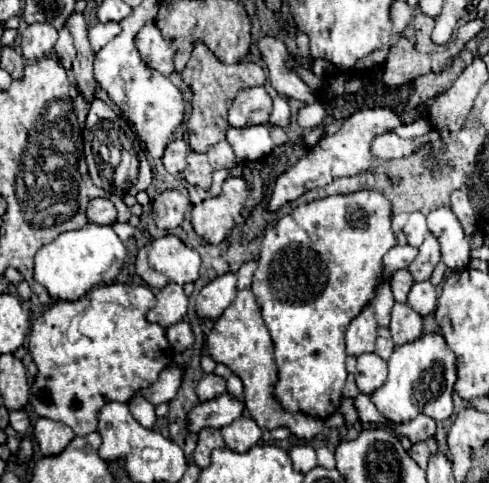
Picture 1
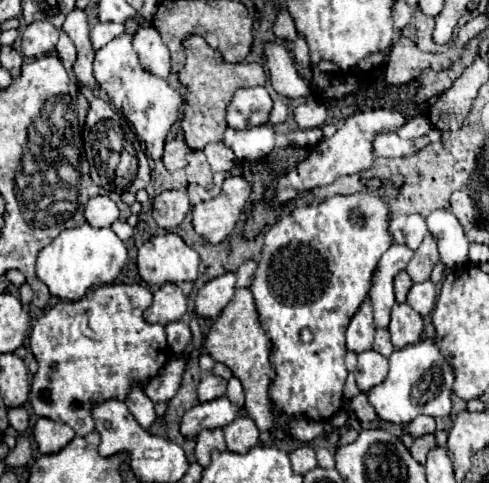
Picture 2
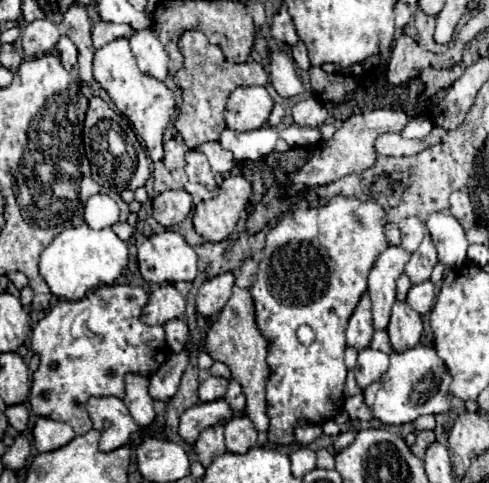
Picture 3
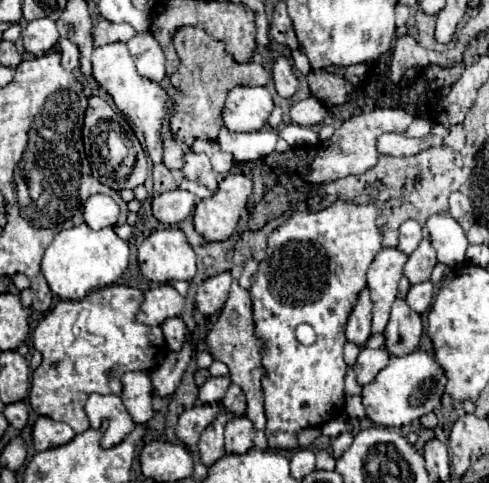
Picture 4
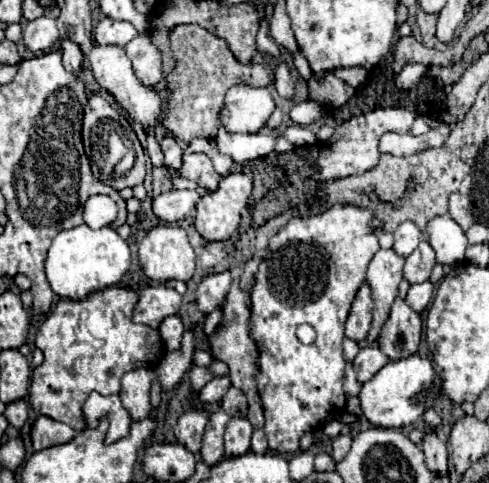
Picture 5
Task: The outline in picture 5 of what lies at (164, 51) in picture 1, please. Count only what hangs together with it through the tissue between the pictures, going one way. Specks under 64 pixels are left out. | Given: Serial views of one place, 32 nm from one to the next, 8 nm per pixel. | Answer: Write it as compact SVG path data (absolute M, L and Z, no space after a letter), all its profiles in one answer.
M148 34L136 36L126 44L126 54L132 60L132 68L140 84L154 86L162 80L162 60L156 46L150 42Z

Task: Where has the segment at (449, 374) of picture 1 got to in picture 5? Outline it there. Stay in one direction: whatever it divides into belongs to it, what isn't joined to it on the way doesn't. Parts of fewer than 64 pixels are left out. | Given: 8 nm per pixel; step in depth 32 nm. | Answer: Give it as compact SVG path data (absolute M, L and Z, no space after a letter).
M418 354L408 356L404 360L388 362L372 380L362 384L362 390L358 394L362 416L380 428L402 428L416 422L424 408L432 408L436 396L440 394L442 380L434 372L434 366L430 360L420 358Z

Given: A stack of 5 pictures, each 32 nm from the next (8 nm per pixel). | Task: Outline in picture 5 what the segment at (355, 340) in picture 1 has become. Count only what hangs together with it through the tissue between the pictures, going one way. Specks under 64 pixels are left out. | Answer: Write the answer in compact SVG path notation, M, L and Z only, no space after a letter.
M364 282L352 302L352 308L346 320L346 336L356 342L364 340L370 330L370 322L372 322L372 296L370 296L368 282Z

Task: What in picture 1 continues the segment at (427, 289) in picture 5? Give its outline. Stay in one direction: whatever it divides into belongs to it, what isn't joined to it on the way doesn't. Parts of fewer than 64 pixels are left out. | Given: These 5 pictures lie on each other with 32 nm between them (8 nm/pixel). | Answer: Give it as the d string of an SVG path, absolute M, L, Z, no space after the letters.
M416 282L408 294L408 306L420 316L428 316L436 308L436 290L432 282Z

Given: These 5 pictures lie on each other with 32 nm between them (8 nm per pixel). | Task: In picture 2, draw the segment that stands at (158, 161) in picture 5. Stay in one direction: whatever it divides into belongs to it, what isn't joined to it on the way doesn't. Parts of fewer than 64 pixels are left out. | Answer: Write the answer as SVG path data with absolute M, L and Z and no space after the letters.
M132 20L126 26L128 26L128 32L124 32L124 36L118 36L116 40L108 42L104 48L96 50L94 78L100 84L100 88L106 90L114 106L132 122L132 126L136 128L136 134L144 140L150 158L160 160L168 128L172 128L180 120L184 100L174 88L168 86L166 80L156 78L154 74L140 68L138 56L132 50L132 36L138 30L138 22Z

